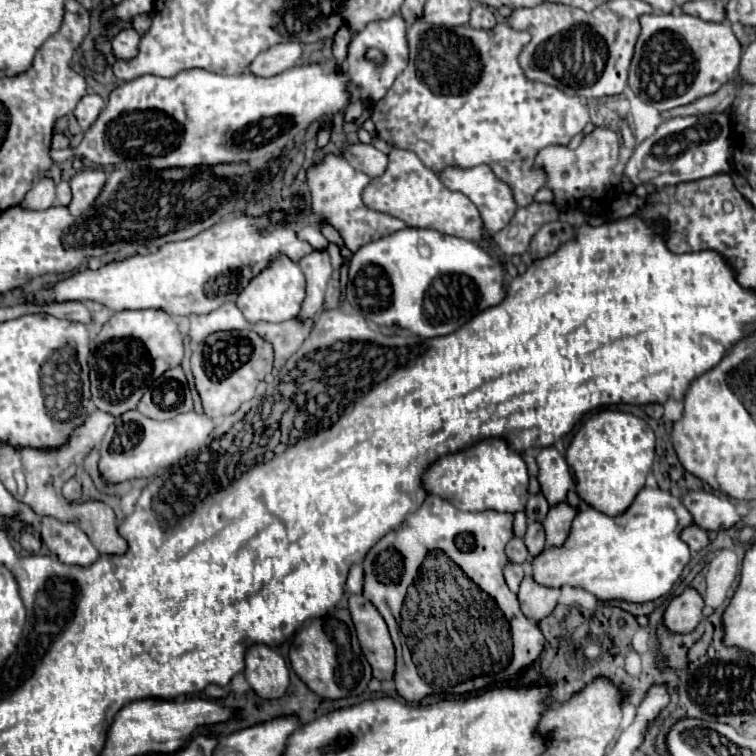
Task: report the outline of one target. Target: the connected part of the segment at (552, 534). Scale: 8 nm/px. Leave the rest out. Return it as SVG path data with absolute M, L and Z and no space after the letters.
M566 502L550 508L546 520L544 520L544 530L546 530L546 546L562 546L570 534L570 524L576 516L576 510L570 508Z

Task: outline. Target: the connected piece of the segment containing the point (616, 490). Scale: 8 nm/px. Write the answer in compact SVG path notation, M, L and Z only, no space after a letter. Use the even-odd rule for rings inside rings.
M602 410L588 418L574 434L566 450L566 462L574 474L576 492L582 502L606 516L622 514L642 490L646 476L652 470L654 432L634 414Z

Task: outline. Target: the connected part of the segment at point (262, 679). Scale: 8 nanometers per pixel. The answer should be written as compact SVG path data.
M252 646L246 654L244 676L260 698L280 698L288 688L288 668L284 658L270 646Z

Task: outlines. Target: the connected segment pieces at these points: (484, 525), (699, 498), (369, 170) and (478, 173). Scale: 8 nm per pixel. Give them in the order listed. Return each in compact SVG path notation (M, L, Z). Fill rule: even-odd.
M430 494L416 512L412 512L398 528L390 530L384 538L380 538L380 542L370 550L370 554L366 555L364 559L364 572L366 572L366 584L364 584L363 588L364 597L370 600L380 612L388 626L396 653L402 654L398 656L396 678L394 680L396 680L398 694L406 702L420 702L422 698L426 698L426 696L432 694L431 686L428 686L418 676L418 670L414 670L412 655L399 629L399 623L394 617L394 615L400 614L407 595L407 589L418 575L418 570L424 558L426 558L426 552L444 550L464 570L464 574L468 574L468 578L472 578L472 582L476 582L476 586L480 586L484 592L488 592L496 600L496 604L500 606L500 610L508 618L508 622L512 626L514 658L512 658L510 668L506 670L506 674L502 674L502 680L516 680L516 678L520 678L522 672L528 666L532 666L538 660L538 656L542 654L542 650L544 650L544 636L542 636L540 628L532 620L524 618L524 614L522 614L522 610L518 606L518 598L506 586L504 574L502 574L502 568L508 562L506 554L504 554L504 548L508 544L508 522L512 522L512 518L514 518L512 514L502 514L502 512L496 512L496 510L484 510L484 512L476 513L464 512L458 510L456 506L452 506L448 500ZM468 532L472 532L474 548L468 550L468 552L462 552L456 546L456 538L460 534L468 534ZM376 550L382 550L378 558L376 558ZM394 550L397 552L394 552ZM386 584L408 584L402 590L404 596L402 596L402 604L400 604L398 612L392 612L388 608L388 586ZM398 668L404 668L404 670L398 670Z
M688 492L682 502L692 512L694 524L704 530L728 530L742 518L728 498L714 492Z
M348 144L344 148L344 158L370 178L378 178L388 168L388 156L376 150L372 144Z
M474 166L474 168L468 168L468 170L462 170L462 168L446 168L442 174L440 174L440 180L444 182L446 188L450 190L456 190L456 192L462 192L464 196L468 196L474 206L478 208L482 220L484 220L484 226L490 234L496 234L498 230L502 230L510 218L514 216L516 212L516 202L512 198L512 190L500 182L492 170L488 166Z

